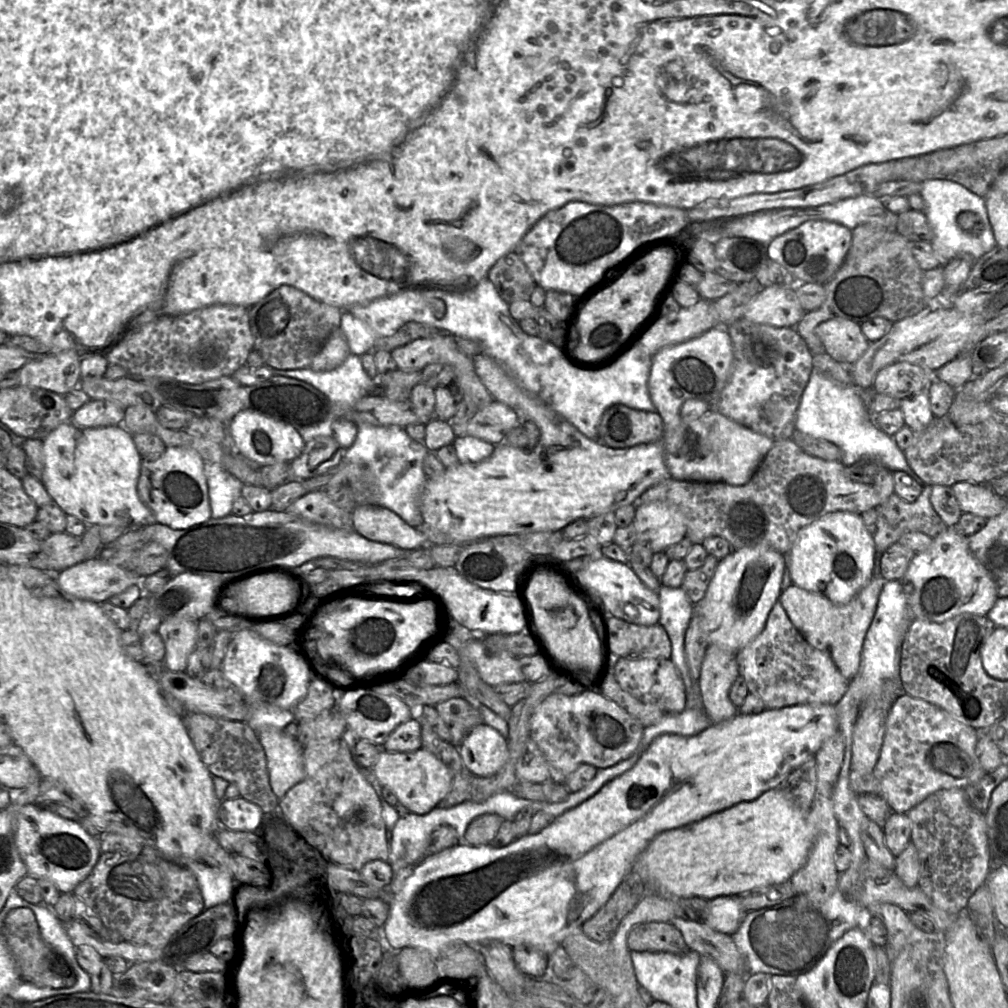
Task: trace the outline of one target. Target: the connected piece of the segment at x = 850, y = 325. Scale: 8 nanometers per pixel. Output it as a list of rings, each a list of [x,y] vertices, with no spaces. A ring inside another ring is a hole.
[[[832,319],[820,323],[816,334],[824,352],[844,364],[855,363],[868,349],[870,342],[859,323],[847,319]]]

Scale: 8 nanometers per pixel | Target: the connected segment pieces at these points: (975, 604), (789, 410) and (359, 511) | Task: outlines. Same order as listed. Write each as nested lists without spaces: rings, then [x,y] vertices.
[[[947,527],[933,538],[927,550],[915,553],[902,582],[911,583],[914,588],[907,595],[912,618],[935,623],[964,613],[987,615],[998,599],[995,578],[975,558],[967,536],[956,527]]]
[[[744,318],[719,327],[726,327],[731,337],[734,359],[728,381],[712,409],[774,442],[790,439],[796,430],[797,410],[813,369],[813,355],[806,342],[795,328],[757,324]]]
[[[358,504],[352,510],[353,529],[364,538],[410,552],[430,543],[425,535],[408,525],[388,508]]]

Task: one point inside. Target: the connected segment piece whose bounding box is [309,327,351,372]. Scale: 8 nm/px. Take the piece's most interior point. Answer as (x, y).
(335, 351)

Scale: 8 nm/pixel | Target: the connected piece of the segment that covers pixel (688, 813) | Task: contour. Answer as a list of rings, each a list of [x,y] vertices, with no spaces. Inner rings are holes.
[[[810,703],[780,709],[765,709],[757,715],[737,713],[731,719],[712,724],[704,731],[692,736],[660,735],[651,742],[631,769],[609,781],[585,802],[554,818],[547,827],[538,833],[525,834],[516,838],[509,845],[500,848],[494,848],[489,844],[472,846],[459,842],[436,854],[426,856],[414,867],[413,872],[404,881],[399,892],[393,895],[392,902],[389,905],[389,917],[384,925],[386,947],[394,951],[399,951],[406,947],[420,948],[428,951],[435,961],[441,955],[441,952],[453,943],[479,946],[487,941],[498,941],[511,948],[526,945],[539,949],[548,958],[570,933],[580,929],[582,924],[607,902],[623,879],[632,872],[632,867],[637,857],[659,833],[699,821],[740,802],[755,800],[766,791],[780,787],[794,770],[816,754],[825,739],[831,737],[837,731],[838,721],[835,706]]]

